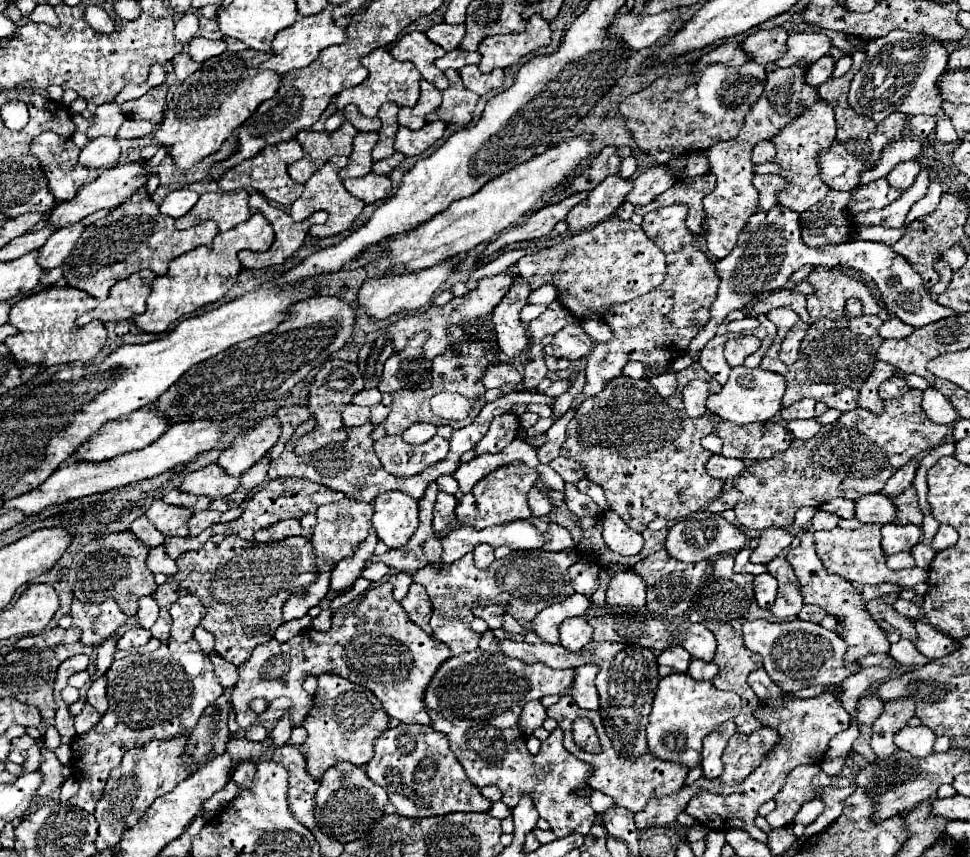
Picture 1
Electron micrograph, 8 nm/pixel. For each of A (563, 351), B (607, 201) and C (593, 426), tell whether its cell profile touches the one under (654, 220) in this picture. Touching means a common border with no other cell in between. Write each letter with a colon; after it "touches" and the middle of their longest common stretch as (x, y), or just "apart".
A: touches (591, 350)
B: apart
C: touches (606, 385)

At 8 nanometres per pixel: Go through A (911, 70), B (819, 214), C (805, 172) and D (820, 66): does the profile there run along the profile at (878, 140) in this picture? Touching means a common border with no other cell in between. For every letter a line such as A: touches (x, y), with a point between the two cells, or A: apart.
A: touches (860, 113)
B: touches (840, 190)
C: touches (830, 145)
D: touches (825, 81)

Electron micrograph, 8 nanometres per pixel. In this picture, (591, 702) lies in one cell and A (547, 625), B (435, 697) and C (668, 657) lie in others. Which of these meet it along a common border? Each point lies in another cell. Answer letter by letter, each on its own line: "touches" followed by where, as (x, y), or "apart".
A: apart
B: touches (573, 679)
C: apart

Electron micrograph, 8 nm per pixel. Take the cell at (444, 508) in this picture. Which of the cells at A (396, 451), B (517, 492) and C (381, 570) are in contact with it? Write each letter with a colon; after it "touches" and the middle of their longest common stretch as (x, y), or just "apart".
A: apart
B: touches (455, 511)
C: apart

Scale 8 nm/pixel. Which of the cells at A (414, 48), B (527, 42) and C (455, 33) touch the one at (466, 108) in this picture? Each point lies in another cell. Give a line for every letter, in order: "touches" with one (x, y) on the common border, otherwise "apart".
A: touches (447, 80)
B: apart
C: apart

